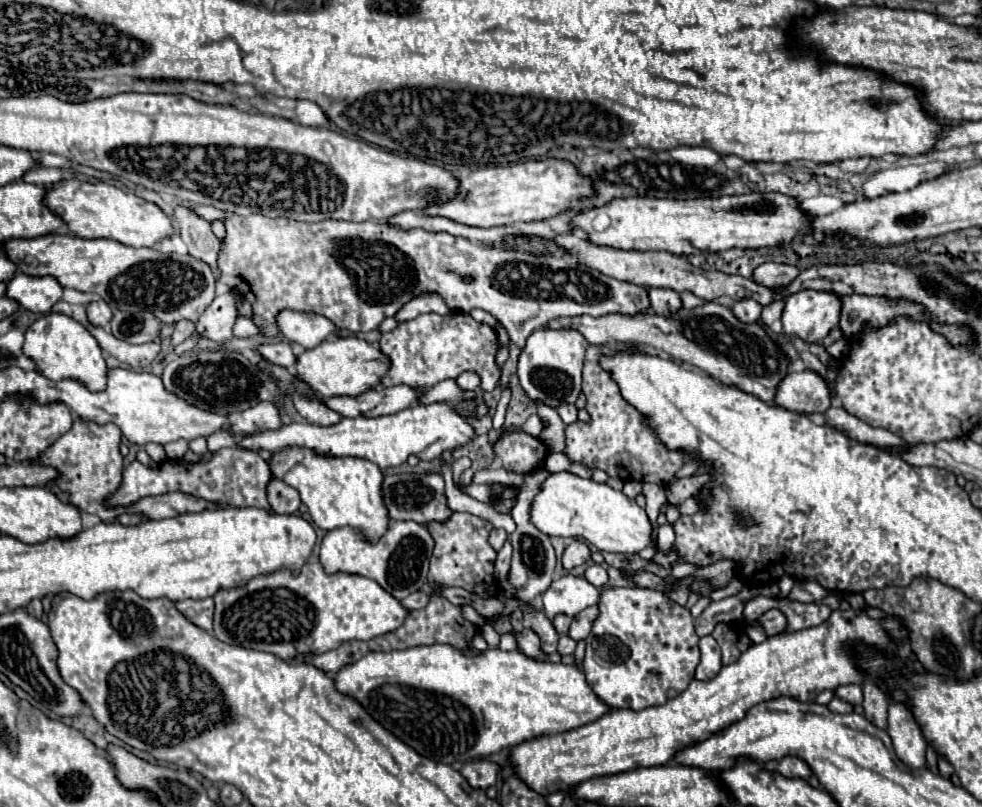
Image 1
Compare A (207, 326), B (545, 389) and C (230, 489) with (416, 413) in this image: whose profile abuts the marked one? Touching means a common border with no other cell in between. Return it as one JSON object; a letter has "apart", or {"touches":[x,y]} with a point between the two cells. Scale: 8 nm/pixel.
{"A":"apart","B":"apart","C":{"touches":[248,449]}}

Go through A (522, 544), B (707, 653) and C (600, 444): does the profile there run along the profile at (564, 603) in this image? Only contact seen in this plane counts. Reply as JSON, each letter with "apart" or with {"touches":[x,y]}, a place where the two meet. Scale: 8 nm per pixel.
{"A":{"touches":[547,588]},"B":"apart","C":"apart"}

